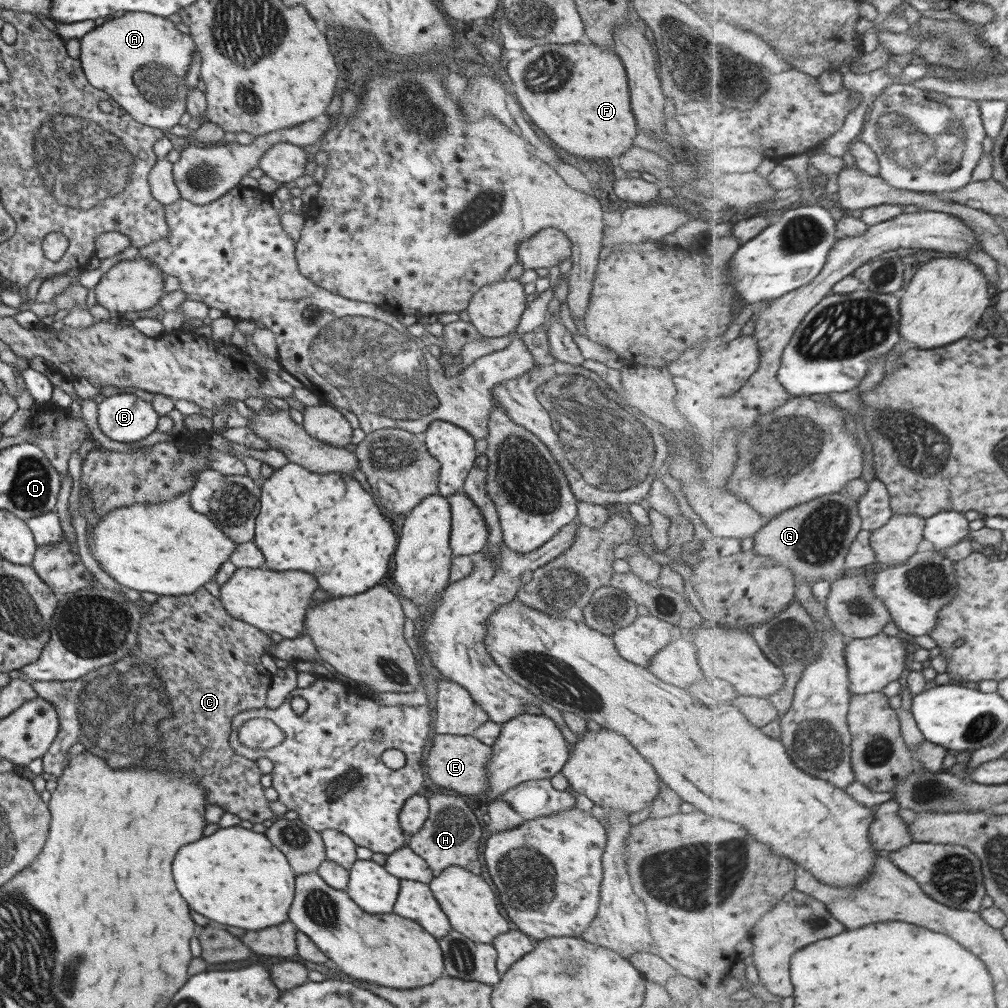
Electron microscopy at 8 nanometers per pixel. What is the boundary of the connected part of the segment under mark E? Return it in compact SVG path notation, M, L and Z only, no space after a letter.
M472 734L465 736L434 735L429 745L430 747L421 759L426 786L447 788L461 795L479 794L489 789L485 763L491 755L491 746L479 742Z

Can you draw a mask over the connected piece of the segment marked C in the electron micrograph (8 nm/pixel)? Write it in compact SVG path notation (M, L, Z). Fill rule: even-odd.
M196 588L196 592L191 592L187 595L176 595L173 598L158 598L156 602L153 602L149 606L149 610L139 620L139 630L135 634L136 648L133 648L128 653L128 656L121 657L117 662L107 664L103 667L93 669L89 673L85 673L83 677L79 677L75 680L68 681L47 681L37 682L37 680L31 680L33 691L41 698L45 698L49 705L52 705L54 712L56 713L59 729L53 739L53 742L49 745L45 754L41 757L42 772L47 772L51 776L61 776L63 769L67 766L67 752L73 744L81 744L81 748L84 748L85 752L91 752L93 756L99 756L101 760L105 760L105 764L109 768L179 768L184 771L193 773L196 777L198 785L203 785L207 792L205 797L205 804L217 804L224 813L231 813L239 816L240 820L247 820L252 824L259 824L263 820L269 819L273 813L267 806L268 801L264 797L263 786L259 782L261 772L257 768L257 764L251 759L246 759L244 756L238 755L230 748L227 738L230 733L230 720L233 720L239 712L246 712L247 709L257 709L265 705L265 692L269 688L270 677L272 676L265 670L259 661L261 654L269 655L270 649L275 645L275 642L268 638L268 634L255 627L241 622L241 620L235 620L233 617L229 617L221 607L217 598L214 598L211 594L205 590L205 588ZM187 630L196 630L195 638L191 642L193 648L187 646L185 642L185 632Z

